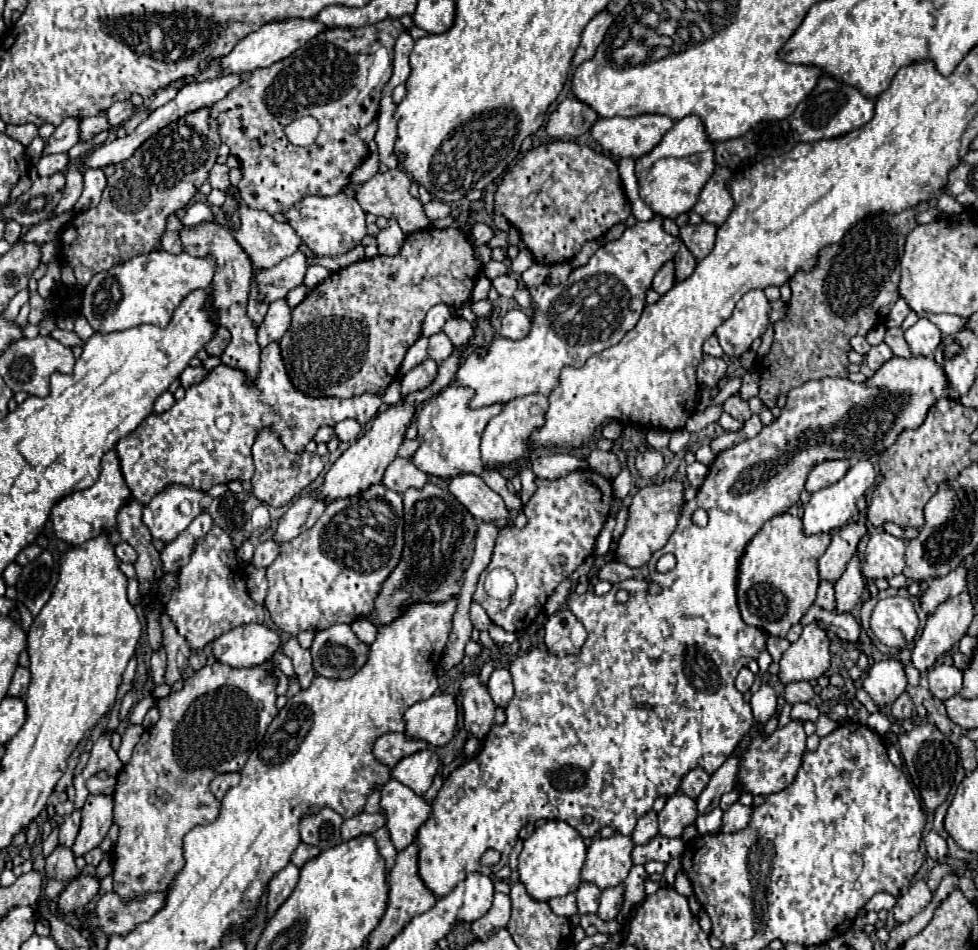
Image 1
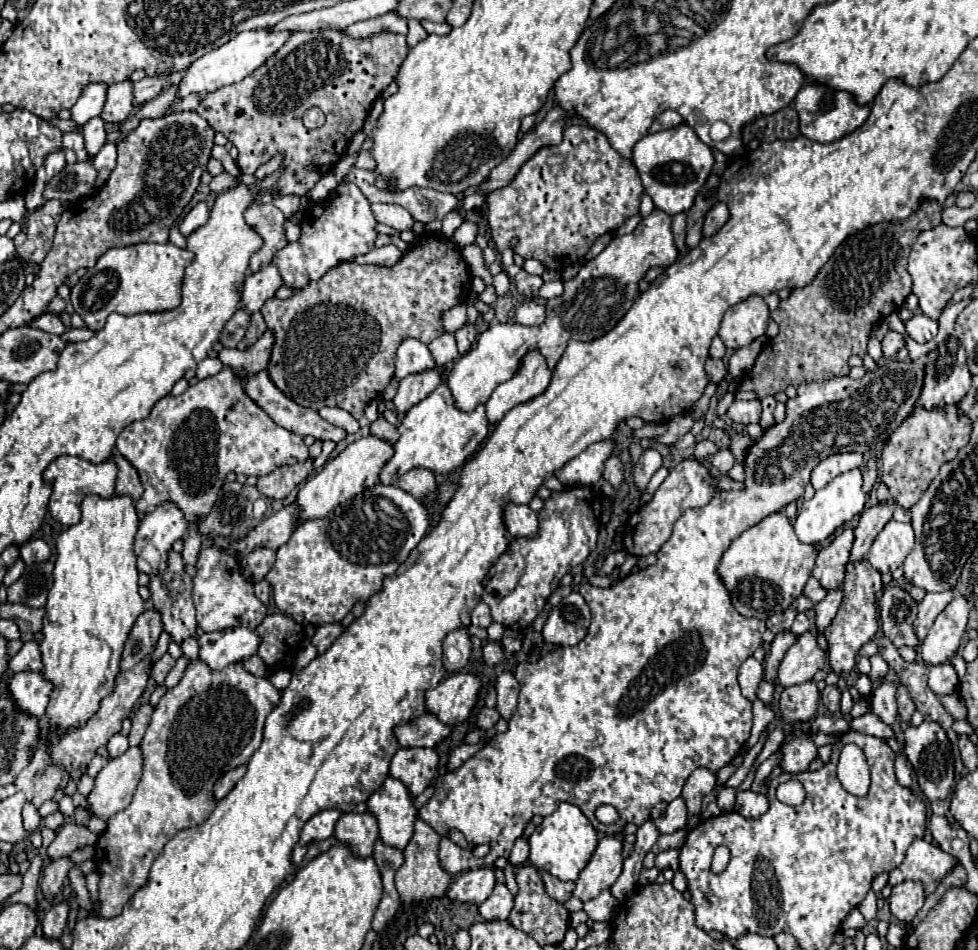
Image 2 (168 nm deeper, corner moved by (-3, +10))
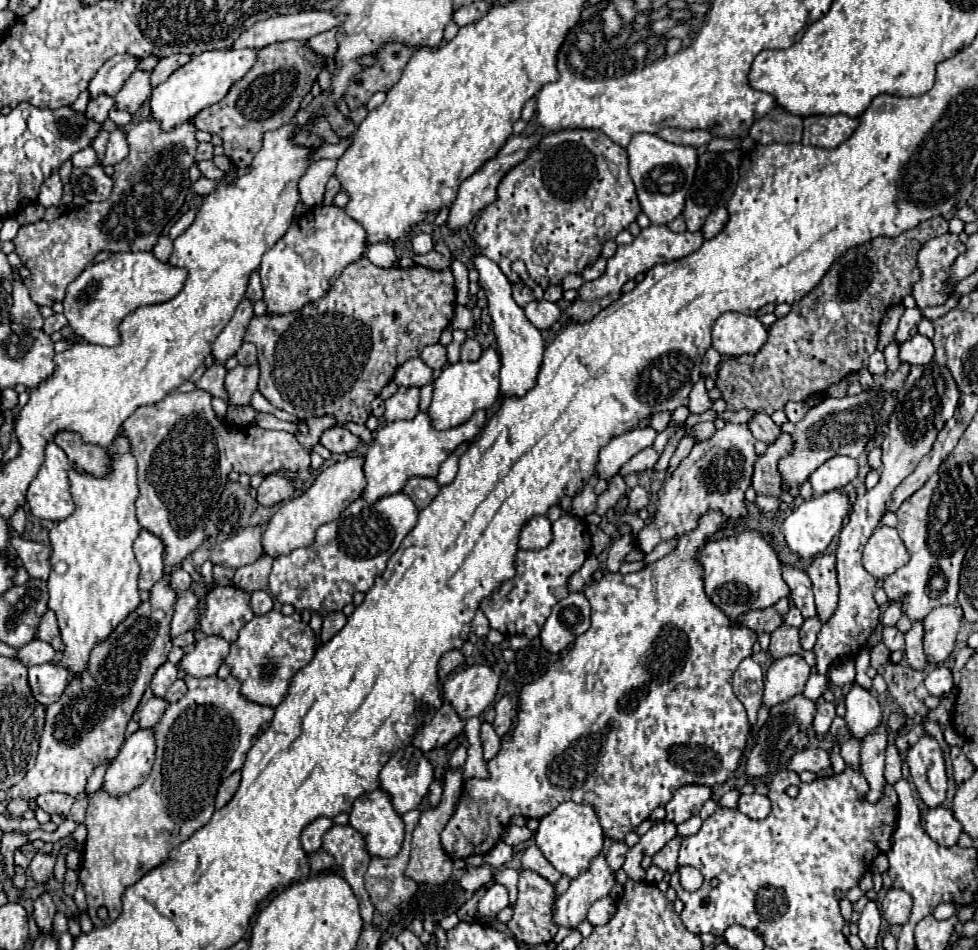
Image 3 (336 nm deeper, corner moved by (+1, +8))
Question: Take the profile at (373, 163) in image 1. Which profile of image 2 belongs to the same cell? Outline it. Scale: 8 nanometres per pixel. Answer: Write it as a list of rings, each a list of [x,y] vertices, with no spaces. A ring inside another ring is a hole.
[[[339,182],[337,188],[329,194],[327,200],[319,204],[311,204],[301,218],[301,238],[295,244],[287,244],[273,256],[273,264],[279,266],[281,278],[285,286],[303,288],[307,282],[321,278],[333,266],[357,256],[365,254],[373,248],[377,232],[373,230],[377,224],[369,200],[353,182]]]

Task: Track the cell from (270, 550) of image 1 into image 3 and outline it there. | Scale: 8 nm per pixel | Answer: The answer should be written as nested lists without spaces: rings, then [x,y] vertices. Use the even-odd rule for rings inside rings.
[[[261,556],[257,562],[237,568],[233,584],[249,594],[257,590],[267,590],[267,578],[271,574],[271,564],[273,560],[269,556]]]

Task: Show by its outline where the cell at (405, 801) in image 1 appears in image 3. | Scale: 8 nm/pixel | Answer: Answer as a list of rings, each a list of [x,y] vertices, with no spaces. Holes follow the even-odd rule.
[[[381,788],[369,794],[359,796],[353,802],[353,810],[349,814],[349,826],[353,826],[365,840],[365,850],[369,852],[369,856],[379,856],[379,858],[393,858],[403,844],[403,820],[401,816],[393,810],[391,806],[391,798],[387,796],[387,792],[383,792]]]

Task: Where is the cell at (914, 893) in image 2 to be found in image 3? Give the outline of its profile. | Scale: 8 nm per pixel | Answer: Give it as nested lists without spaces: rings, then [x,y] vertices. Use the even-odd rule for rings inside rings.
[[[891,888],[881,904],[883,918],[889,924],[905,924],[905,920],[909,920],[911,914],[911,904],[913,902],[907,892],[901,892],[899,888]]]

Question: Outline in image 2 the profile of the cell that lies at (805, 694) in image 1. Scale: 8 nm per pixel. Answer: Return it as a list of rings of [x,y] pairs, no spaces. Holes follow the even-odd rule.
[[[807,680],[797,686],[789,686],[781,692],[779,708],[787,722],[809,722],[817,710],[819,690],[813,680]]]

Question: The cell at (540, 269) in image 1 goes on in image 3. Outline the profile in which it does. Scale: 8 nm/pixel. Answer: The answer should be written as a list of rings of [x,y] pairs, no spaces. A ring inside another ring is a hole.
[[[513,284],[513,300],[521,308],[525,308],[525,304],[529,304],[533,300],[533,292],[525,284]]]

